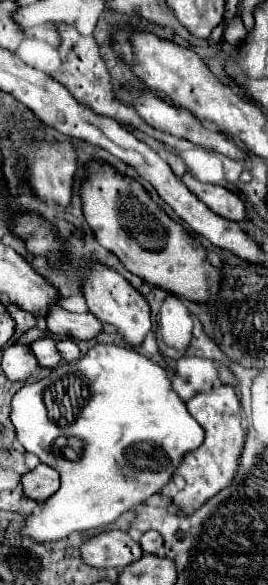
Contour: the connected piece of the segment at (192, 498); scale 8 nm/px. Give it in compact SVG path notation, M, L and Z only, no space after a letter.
M223 384L209 392L199 392L189 398L185 406L205 430L205 440L197 450L183 456L169 484L161 488L161 494L171 498L183 516L191 516L191 512L201 508L209 498L231 486L239 470L239 458L245 446L245 430L241 426L241 404L231 386Z

